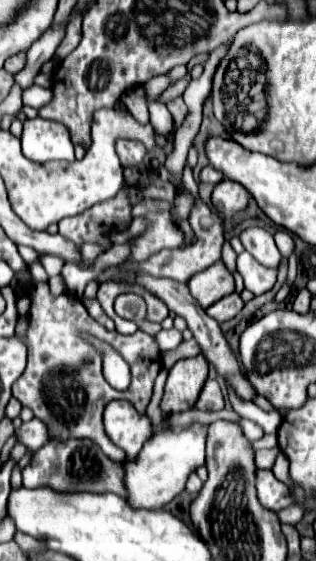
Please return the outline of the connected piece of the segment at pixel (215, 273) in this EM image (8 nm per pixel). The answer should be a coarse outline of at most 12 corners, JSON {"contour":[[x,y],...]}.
{"contour":[[222,261],[188,281],[200,307],[234,291],[234,277]]}

